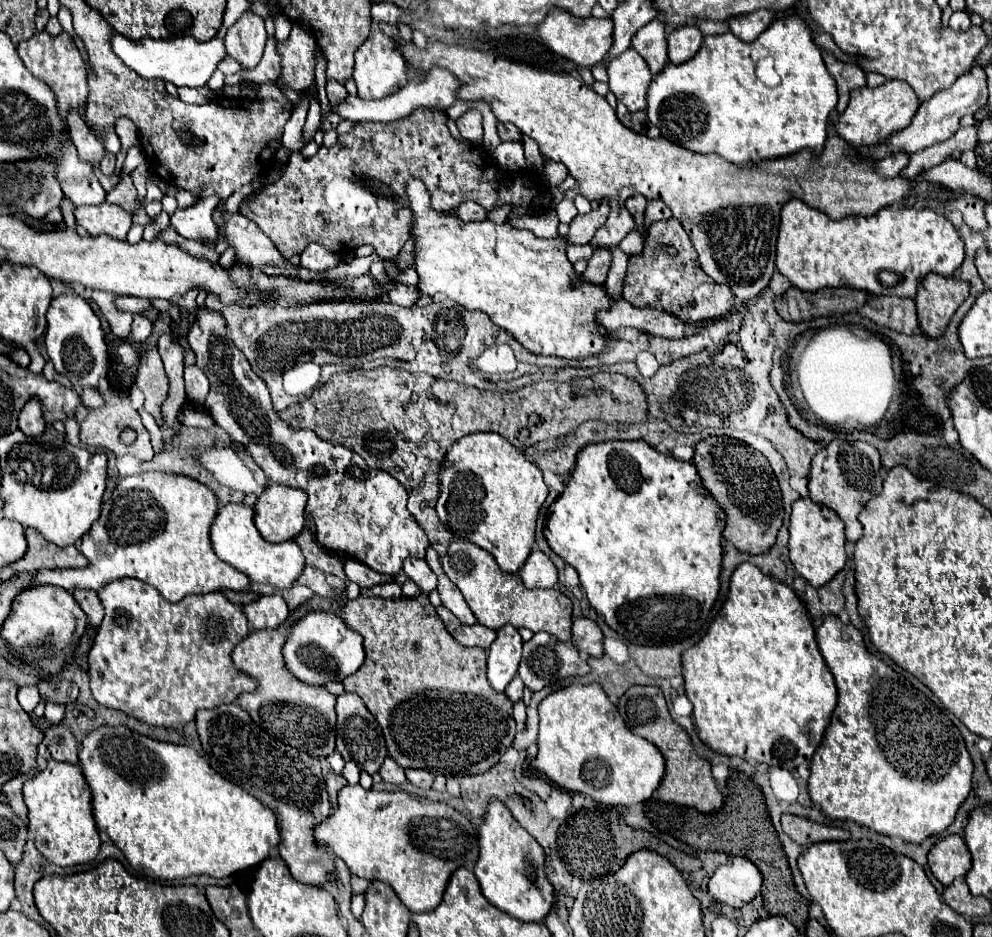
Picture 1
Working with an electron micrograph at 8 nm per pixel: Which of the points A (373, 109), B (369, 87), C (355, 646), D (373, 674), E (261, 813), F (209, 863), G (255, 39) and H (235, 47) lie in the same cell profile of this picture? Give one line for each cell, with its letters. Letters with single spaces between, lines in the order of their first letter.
A
B
C
D
E F
G H

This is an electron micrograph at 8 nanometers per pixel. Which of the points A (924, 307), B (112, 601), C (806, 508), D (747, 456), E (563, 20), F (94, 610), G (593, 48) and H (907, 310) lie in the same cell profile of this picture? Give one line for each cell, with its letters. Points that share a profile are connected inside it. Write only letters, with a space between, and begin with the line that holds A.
A
B
C
D
E G
F
H

